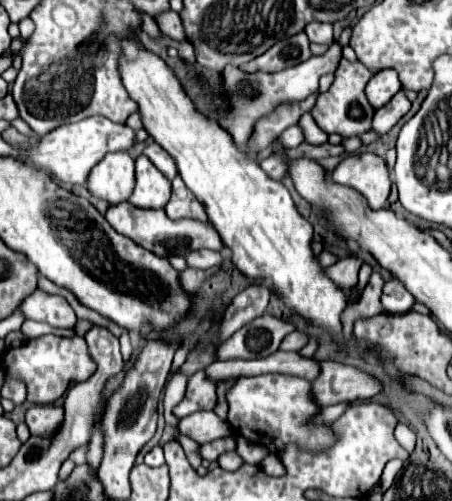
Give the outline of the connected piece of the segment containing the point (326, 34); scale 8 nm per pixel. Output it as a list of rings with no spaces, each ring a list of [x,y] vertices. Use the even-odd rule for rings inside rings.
[[[310,22],[310,26],[306,26],[304,32],[310,42],[316,42],[316,44],[330,44],[332,42],[332,24]]]

